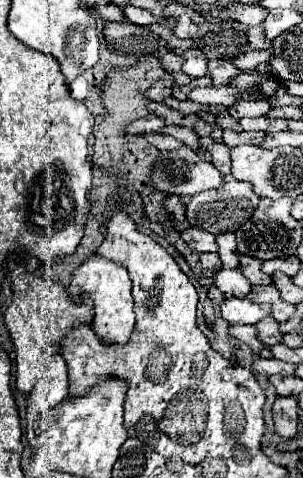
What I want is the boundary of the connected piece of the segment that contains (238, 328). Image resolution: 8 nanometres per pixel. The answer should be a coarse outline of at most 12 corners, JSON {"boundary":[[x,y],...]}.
{"boundary":[[233,325],[229,335],[265,359],[271,351],[257,339],[253,325]]}

